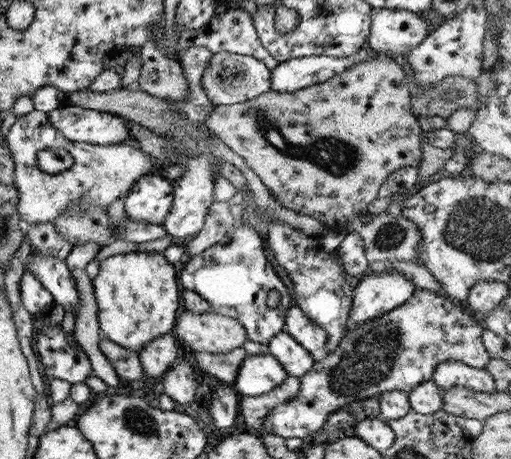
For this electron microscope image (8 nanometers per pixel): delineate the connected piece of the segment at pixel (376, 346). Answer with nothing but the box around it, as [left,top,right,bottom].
[264,288,490,440]

